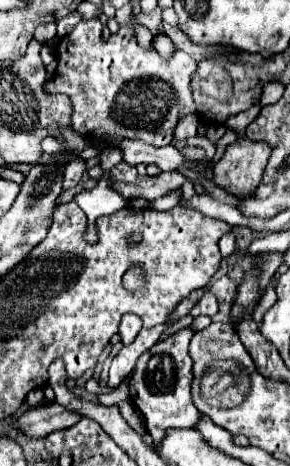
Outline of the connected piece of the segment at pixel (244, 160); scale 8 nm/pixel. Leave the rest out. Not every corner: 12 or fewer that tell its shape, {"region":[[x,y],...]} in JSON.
{"region":[[242,138],[214,166],[214,182],[248,196],[270,146]]}

